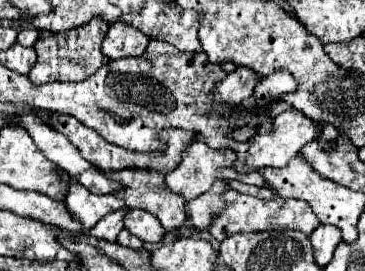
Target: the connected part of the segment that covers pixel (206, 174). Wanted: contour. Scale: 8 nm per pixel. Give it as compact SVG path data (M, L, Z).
M191 143L191 145L187 147L185 157L183 157L183 161L179 163L179 167L165 177L165 183L167 183L167 187L169 187L173 193L183 193L185 199L193 199L193 197L197 197L197 195L209 191L209 187L213 185L213 181L215 181L217 177L223 177L227 180L238 180L258 187L267 187L267 183L263 181L263 175L258 171L248 174L229 173L229 171L231 171L229 167L235 163L235 159L237 159L235 153L231 153L229 149L211 149L207 143Z

